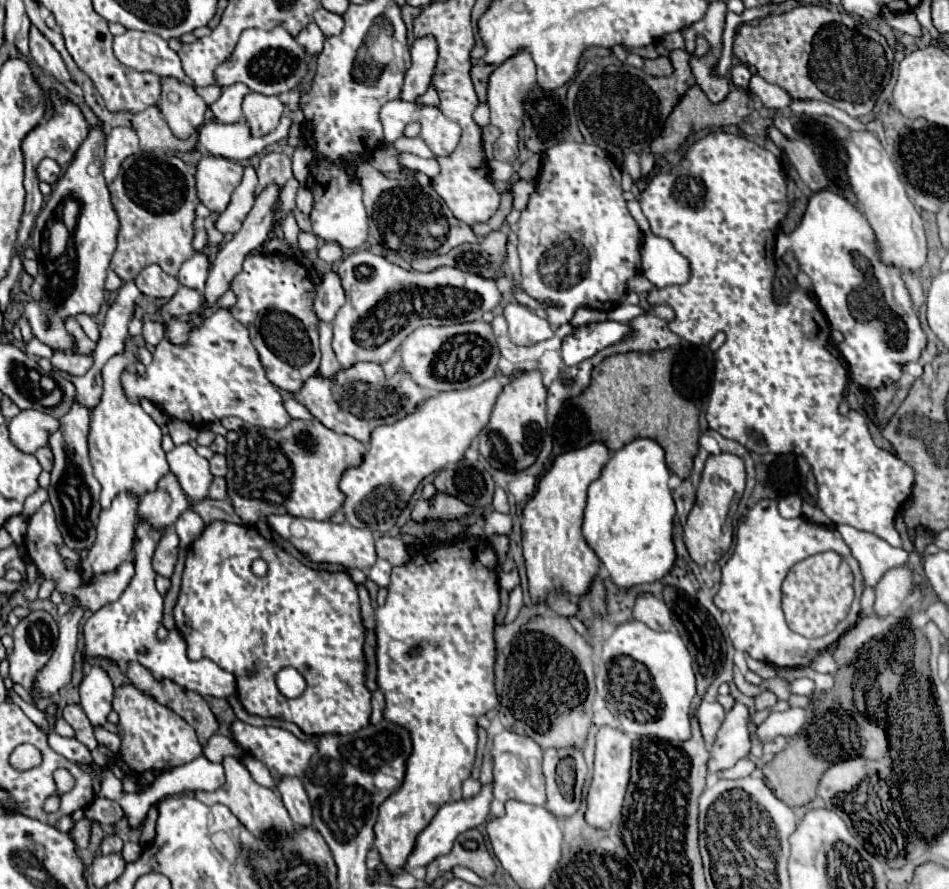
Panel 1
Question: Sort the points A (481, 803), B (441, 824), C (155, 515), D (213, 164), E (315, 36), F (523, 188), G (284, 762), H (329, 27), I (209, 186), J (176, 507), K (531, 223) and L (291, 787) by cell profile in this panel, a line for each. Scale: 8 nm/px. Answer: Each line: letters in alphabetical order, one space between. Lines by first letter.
A B
C J
D I
E
F
G
H
K
L

